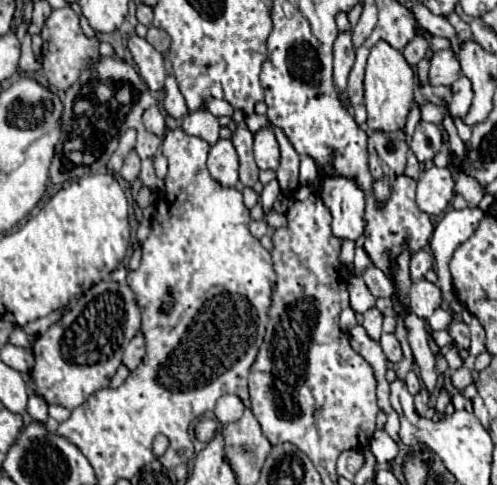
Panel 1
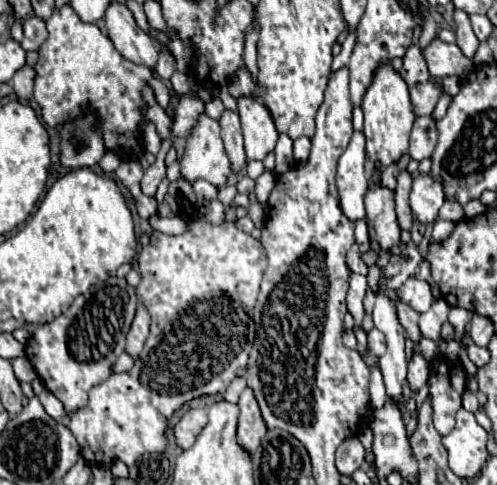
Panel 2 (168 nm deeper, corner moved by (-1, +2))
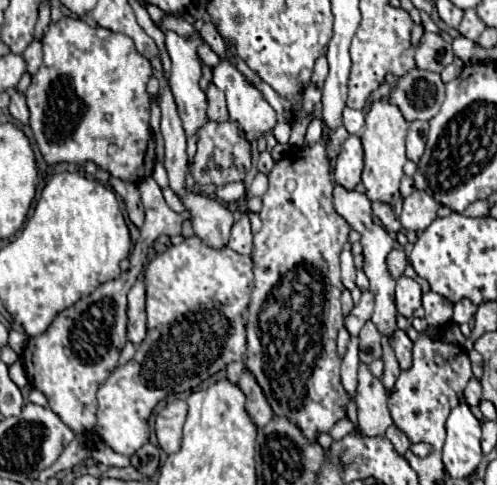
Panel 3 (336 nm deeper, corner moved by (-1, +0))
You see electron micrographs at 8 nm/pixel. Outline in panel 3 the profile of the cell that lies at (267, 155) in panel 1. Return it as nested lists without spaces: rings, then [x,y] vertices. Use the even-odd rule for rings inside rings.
[[[229,62],[217,64],[217,68],[213,70],[213,84],[225,92],[229,118],[239,122],[239,128],[243,130],[247,140],[257,140],[259,136],[265,136],[267,132],[273,130],[273,126],[277,122],[275,110],[269,106],[269,102],[263,98],[263,94],[235,66],[231,66]]]

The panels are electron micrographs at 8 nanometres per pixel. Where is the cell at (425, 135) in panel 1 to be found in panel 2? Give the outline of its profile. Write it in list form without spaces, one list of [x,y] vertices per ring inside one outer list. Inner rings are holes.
[[[419,116],[413,124],[409,140],[409,156],[413,160],[425,160],[437,146],[437,126],[431,116]]]

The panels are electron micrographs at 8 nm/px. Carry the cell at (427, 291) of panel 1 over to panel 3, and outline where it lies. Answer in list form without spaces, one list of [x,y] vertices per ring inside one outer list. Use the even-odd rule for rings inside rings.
[[[401,276],[395,288],[395,306],[397,314],[411,318],[413,312],[421,306],[421,286],[415,280]]]

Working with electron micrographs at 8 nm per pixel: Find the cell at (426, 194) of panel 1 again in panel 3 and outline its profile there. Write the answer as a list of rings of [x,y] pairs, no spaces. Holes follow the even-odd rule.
[[[419,190],[403,200],[399,222],[407,232],[423,232],[437,218],[439,204]]]

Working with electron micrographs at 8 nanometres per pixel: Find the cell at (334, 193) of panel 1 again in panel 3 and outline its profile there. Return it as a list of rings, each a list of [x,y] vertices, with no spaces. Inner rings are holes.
[[[351,134],[345,140],[343,150],[339,152],[333,178],[341,186],[347,186],[347,190],[353,190],[359,184],[361,170],[363,170],[363,146],[361,146],[359,136]]]

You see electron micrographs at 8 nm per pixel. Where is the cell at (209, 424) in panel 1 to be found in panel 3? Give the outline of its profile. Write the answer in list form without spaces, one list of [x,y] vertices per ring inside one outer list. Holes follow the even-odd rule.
[[[171,400],[155,416],[155,434],[157,434],[159,446],[167,454],[173,454],[175,450],[179,450],[185,418],[187,418],[187,404],[183,400]]]

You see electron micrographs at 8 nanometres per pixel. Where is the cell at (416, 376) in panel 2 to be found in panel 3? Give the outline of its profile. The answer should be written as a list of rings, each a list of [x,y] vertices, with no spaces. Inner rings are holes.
[[[397,328],[395,334],[393,334],[393,350],[395,350],[399,366],[403,370],[411,368],[411,348],[413,348],[413,342],[409,340],[409,336],[403,330]]]

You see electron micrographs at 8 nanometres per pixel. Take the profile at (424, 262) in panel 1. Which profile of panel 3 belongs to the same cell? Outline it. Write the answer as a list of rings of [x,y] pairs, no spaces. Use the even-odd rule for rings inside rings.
[[[393,250],[393,252],[389,254],[387,262],[389,262],[389,266],[391,266],[391,274],[393,274],[393,278],[399,278],[399,276],[403,274],[405,266],[409,264],[409,262],[407,262],[407,256],[405,256],[403,250]]]

